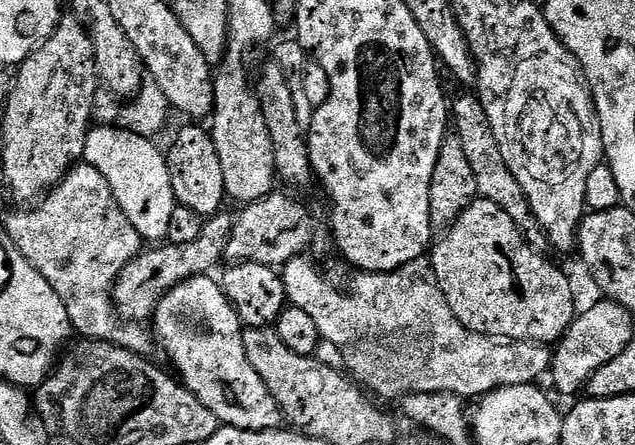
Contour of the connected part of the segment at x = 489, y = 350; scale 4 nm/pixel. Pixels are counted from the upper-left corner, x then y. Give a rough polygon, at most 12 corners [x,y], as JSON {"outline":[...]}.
{"outline":[[414,264],[342,293],[282,266],[343,369],[383,397],[534,385],[552,350],[469,331]]}

